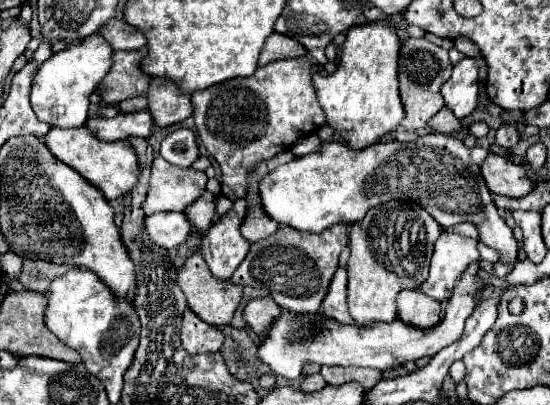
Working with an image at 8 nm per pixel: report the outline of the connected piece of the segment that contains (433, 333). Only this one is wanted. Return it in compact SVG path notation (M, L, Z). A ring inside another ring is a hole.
M473 262L461 276L461 280L455 284L453 296L447 304L445 316L439 324L435 324L435 328L411 328L411 324L403 324L401 320L393 320L391 324L375 324L373 328L359 328L359 326L349 326L349 324L339 324L335 320L327 320L315 314L309 316L299 316L299 314L291 314L291 312L283 312L283 316L279 316L279 320L273 324L271 334L267 336L267 340L259 346L259 360L263 364L267 364L273 374L285 376L285 378L299 378L301 376L301 368L305 362L317 362L317 364L335 364L335 366L355 366L355 368L375 368L381 372L387 370L395 370L401 364L409 362L409 360L417 360L423 356L435 356L435 352L443 350L447 344L453 344L461 334L463 334L463 326L465 320L471 316L471 312L475 310L477 298L475 294L483 288L483 284L475 282L475 274L479 270L479 264ZM303 326L313 326L313 338L311 340L295 340L293 344L289 342L289 338L293 336L295 330L303 328Z

